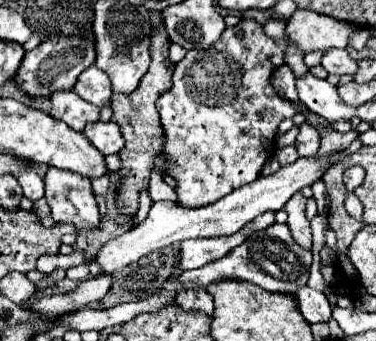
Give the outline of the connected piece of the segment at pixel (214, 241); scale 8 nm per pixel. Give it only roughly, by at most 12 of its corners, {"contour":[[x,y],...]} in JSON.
{"contour":[[263,212],[233,236],[183,240],[179,272],[201,268],[271,226]]}

